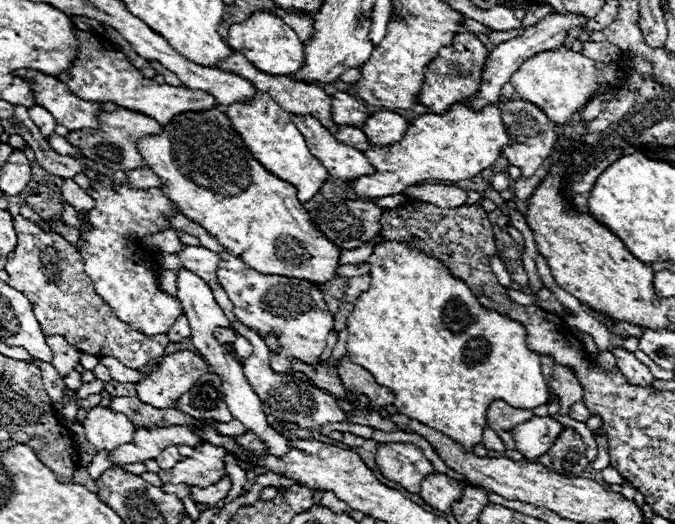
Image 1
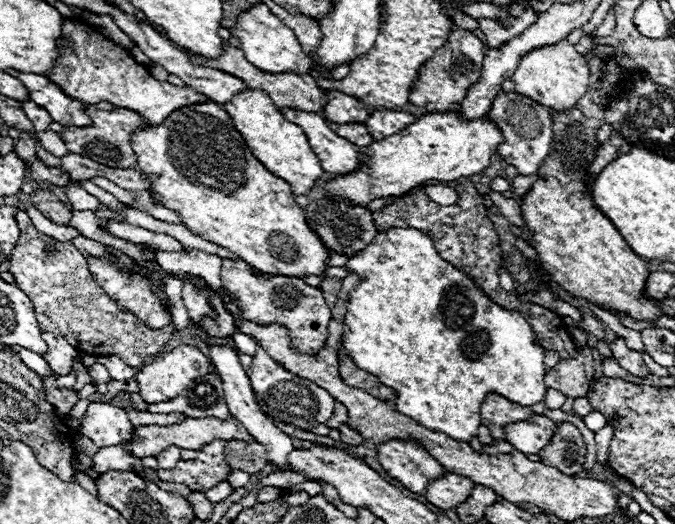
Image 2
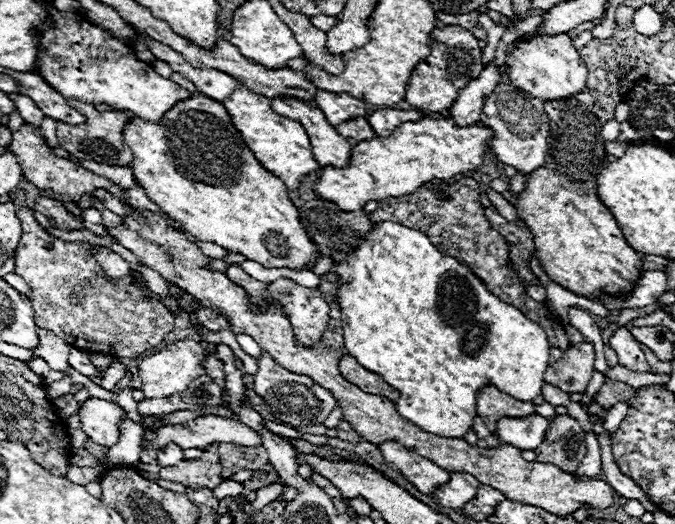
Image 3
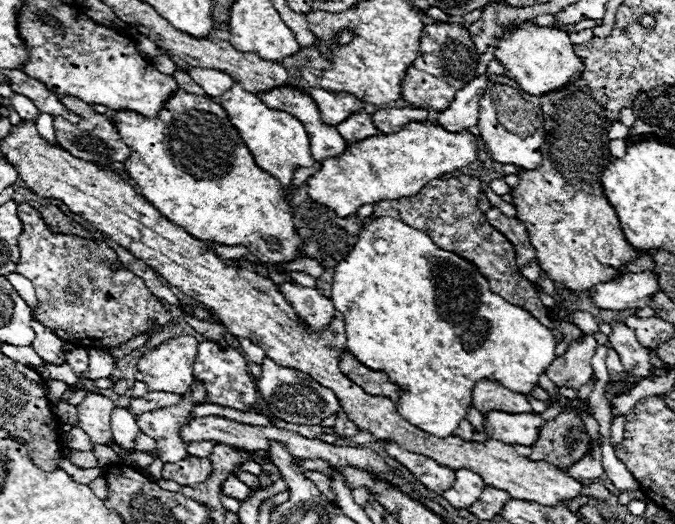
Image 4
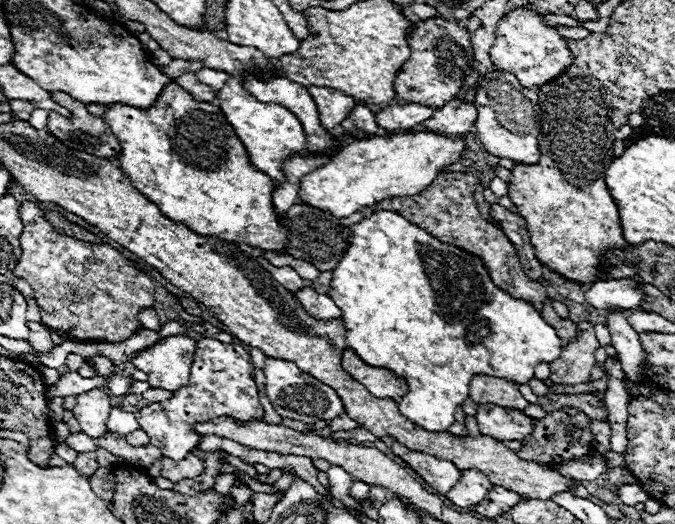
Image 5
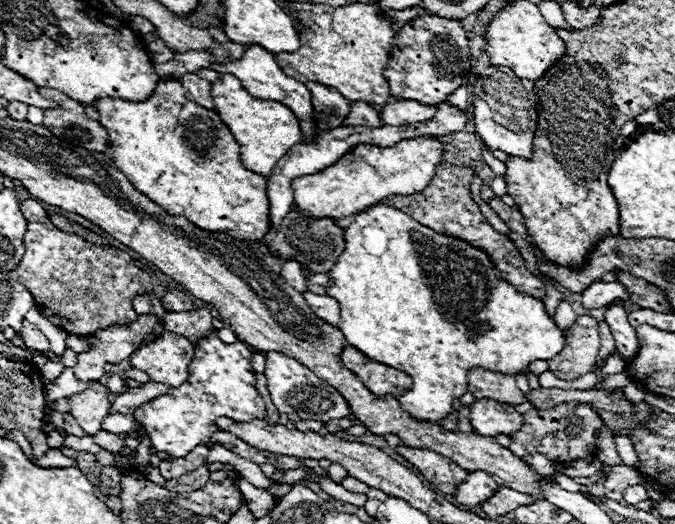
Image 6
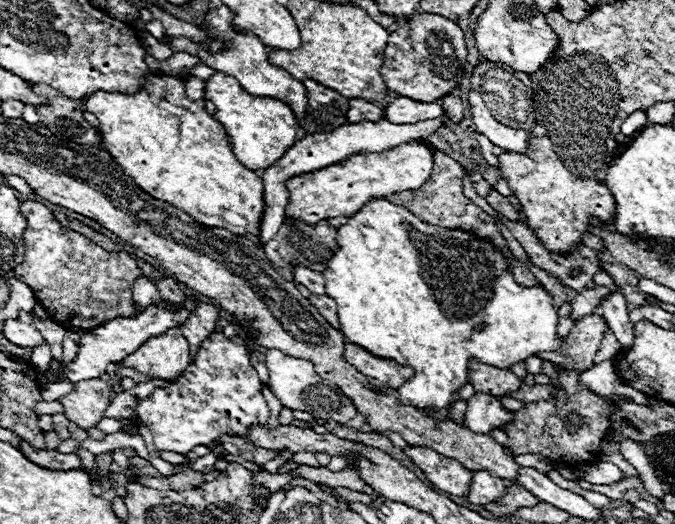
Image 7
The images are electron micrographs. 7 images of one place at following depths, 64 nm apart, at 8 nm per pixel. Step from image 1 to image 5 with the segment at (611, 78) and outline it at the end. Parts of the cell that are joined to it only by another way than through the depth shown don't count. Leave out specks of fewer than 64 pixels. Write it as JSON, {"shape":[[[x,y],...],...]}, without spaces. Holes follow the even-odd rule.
{"shape":[[[516,10],[500,18],[494,46],[490,48],[490,58],[498,70],[506,70],[518,78],[518,82],[532,90],[542,88],[546,82],[560,78],[572,66],[572,54],[568,42],[556,28],[546,26],[536,12]]]}

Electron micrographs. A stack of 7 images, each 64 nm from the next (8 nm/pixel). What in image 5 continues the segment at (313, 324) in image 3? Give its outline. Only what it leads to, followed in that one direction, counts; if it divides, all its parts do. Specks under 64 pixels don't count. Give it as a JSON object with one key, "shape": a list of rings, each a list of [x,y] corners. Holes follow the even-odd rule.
{"shape":[[[312,288],[296,290],[294,296],[298,298],[298,302],[302,302],[302,308],[312,318],[318,318],[318,320],[334,320],[334,318],[340,318],[340,314],[342,314],[340,308],[334,304],[334,300],[330,296],[318,294]]]}

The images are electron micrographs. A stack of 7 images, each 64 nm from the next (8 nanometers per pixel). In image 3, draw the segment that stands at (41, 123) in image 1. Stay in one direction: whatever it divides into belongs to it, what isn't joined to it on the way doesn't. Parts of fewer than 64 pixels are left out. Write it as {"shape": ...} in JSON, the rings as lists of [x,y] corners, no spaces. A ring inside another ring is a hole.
{"shape":[[[10,94],[10,98],[14,100],[14,104],[18,108],[18,114],[24,118],[24,122],[30,122],[36,128],[42,124],[42,120],[46,116],[42,114],[42,110],[38,110],[38,106],[30,98],[26,98],[24,94]]]}

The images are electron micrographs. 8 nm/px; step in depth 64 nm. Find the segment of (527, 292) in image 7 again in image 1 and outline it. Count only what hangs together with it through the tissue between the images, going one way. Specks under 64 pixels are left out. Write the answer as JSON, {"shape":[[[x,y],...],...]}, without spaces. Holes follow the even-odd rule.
{"shape":[[[382,242],[382,244],[378,244],[374,248],[374,254],[368,258],[368,262],[372,266],[370,268],[372,284],[370,284],[370,290],[366,290],[366,292],[362,292],[358,296],[358,302],[354,304],[354,310],[350,312],[350,318],[346,322],[346,328],[348,328],[346,350],[348,350],[348,358],[354,364],[366,368],[380,386],[386,386],[386,388],[390,388],[394,392],[394,396],[396,396],[394,408],[396,408],[398,414],[404,414],[404,416],[408,416],[412,420],[418,420],[418,422],[434,428],[436,432],[446,434],[454,442],[462,444],[466,452],[472,452],[472,448],[482,442],[482,432],[488,426],[486,424],[486,412],[488,412],[490,402],[504,400],[508,406],[524,408],[524,410],[534,410],[536,406],[548,402],[548,386],[546,386],[544,376],[542,376],[542,370],[540,370],[540,356],[528,350],[528,346],[526,346],[526,332],[524,332],[524,326],[520,322],[514,322],[510,318],[504,318],[498,312],[484,310],[478,304],[478,300],[474,298],[474,294],[470,292],[470,288],[462,280],[456,280],[450,274],[450,270],[440,260],[428,258],[426,254],[412,252],[412,250],[408,250],[408,246],[404,242]]]}

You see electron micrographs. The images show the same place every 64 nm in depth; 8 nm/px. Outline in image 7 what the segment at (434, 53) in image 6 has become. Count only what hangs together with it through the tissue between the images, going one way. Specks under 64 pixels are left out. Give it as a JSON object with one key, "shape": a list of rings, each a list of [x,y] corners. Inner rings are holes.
{"shape":[[[414,14],[390,34],[380,76],[388,90],[398,96],[418,102],[434,102],[460,86],[466,56],[466,38],[456,22],[438,14]]]}

